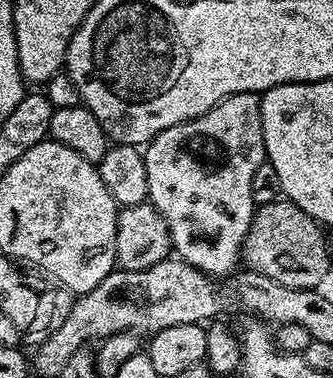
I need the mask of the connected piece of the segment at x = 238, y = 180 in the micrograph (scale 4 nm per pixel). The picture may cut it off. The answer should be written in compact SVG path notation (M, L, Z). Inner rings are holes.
M233 94L217 102L203 116L175 124L144 147L148 201L167 220L176 257L210 276L228 276L242 261L241 247L251 228L255 203L251 180L255 168L266 161L261 99L256 94Z

